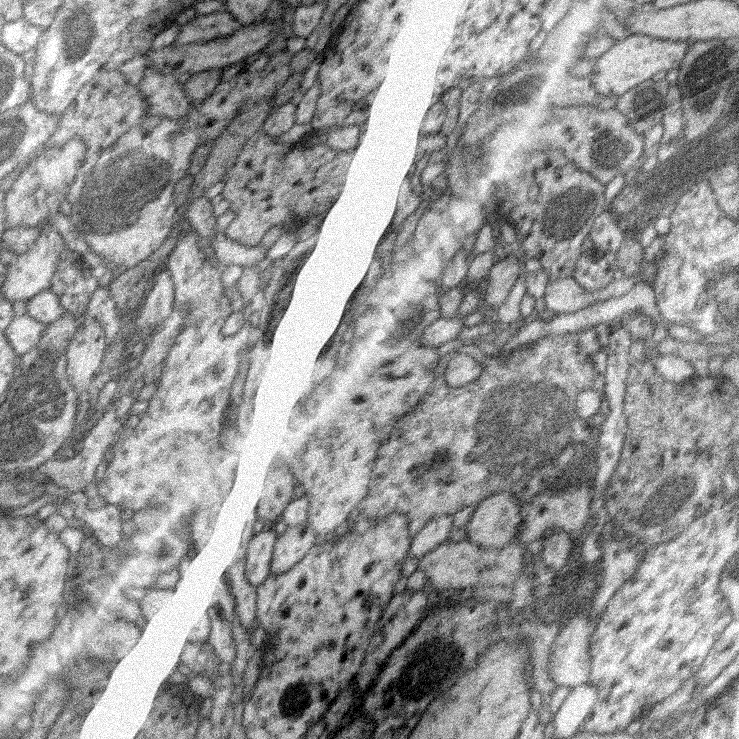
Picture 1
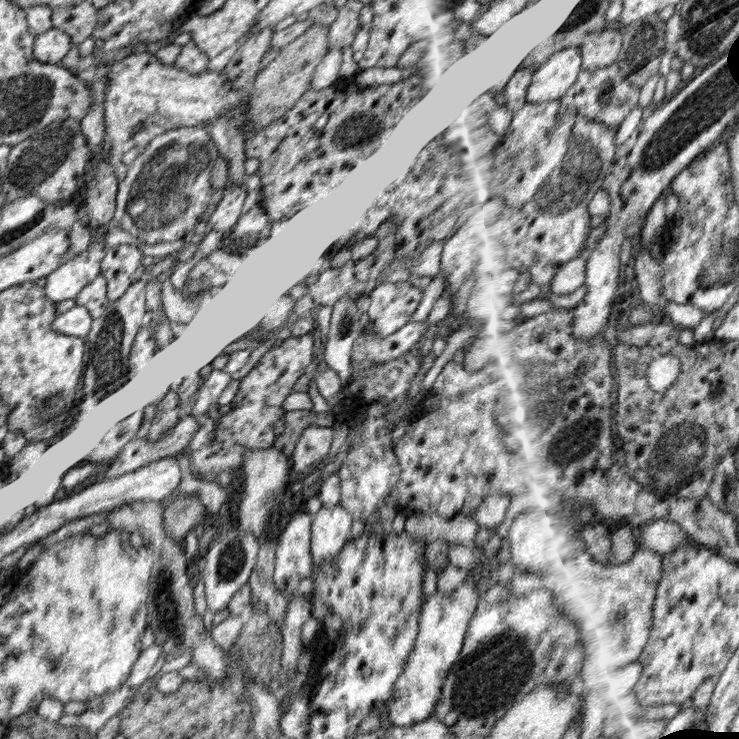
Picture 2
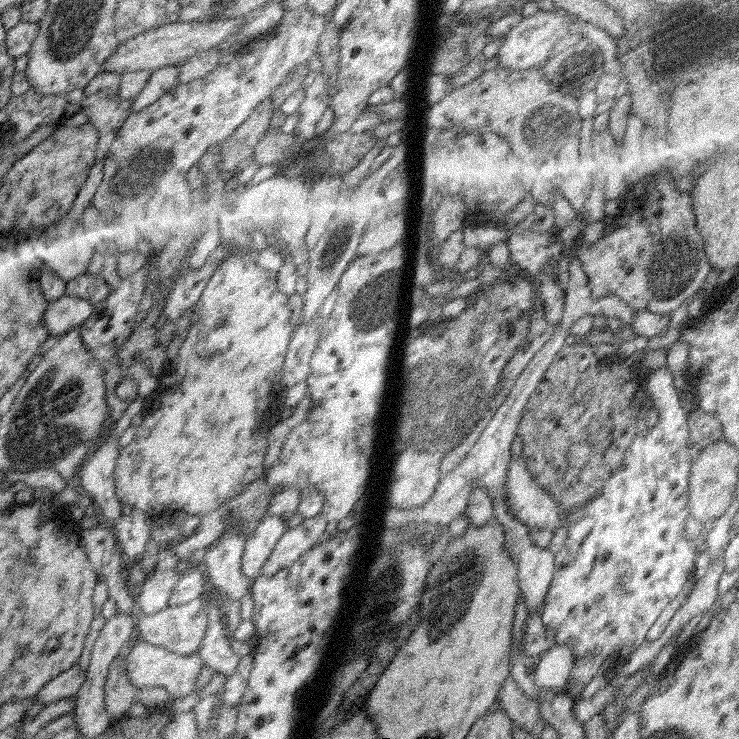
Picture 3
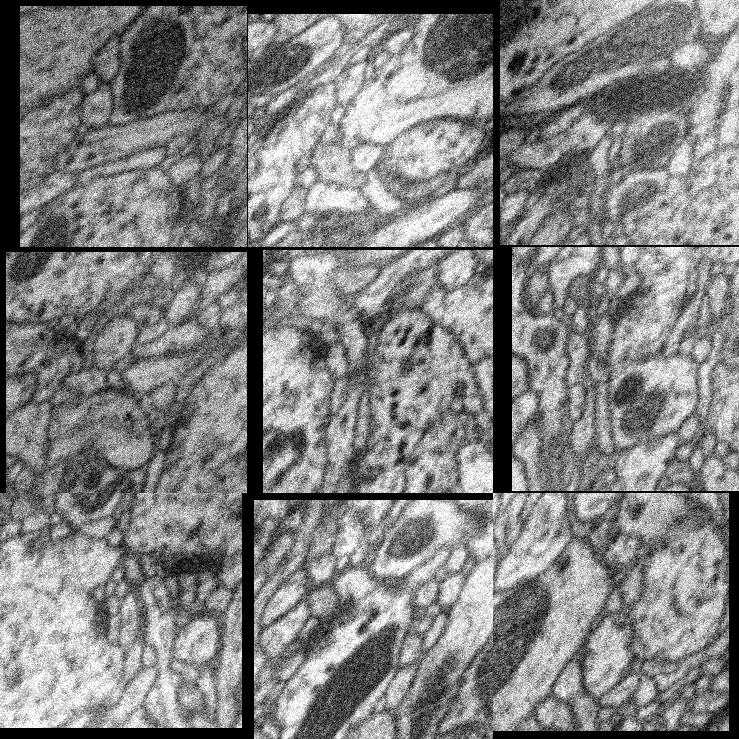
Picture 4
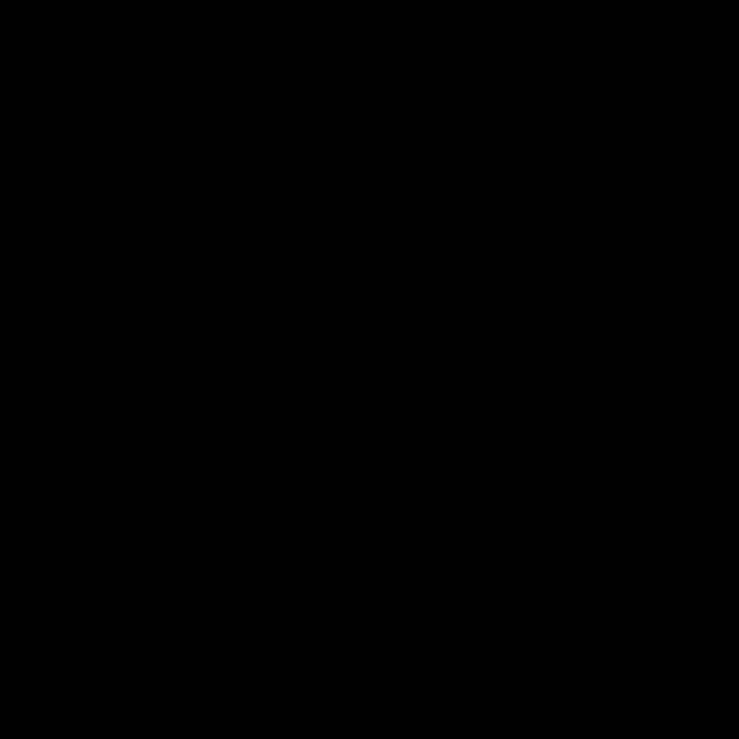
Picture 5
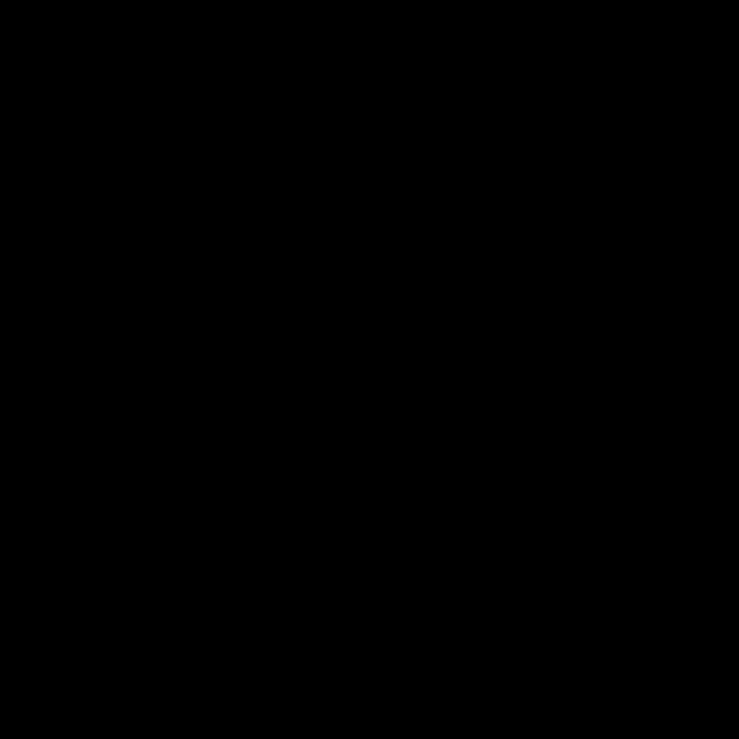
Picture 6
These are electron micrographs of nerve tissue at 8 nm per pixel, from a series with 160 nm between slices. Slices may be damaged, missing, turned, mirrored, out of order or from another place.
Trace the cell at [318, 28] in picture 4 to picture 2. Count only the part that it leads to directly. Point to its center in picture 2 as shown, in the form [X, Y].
[214, 33]

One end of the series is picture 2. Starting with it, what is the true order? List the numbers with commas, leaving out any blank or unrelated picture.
2, 1, 3, 4

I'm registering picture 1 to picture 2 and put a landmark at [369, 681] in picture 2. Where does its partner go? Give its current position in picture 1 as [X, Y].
[324, 668]

